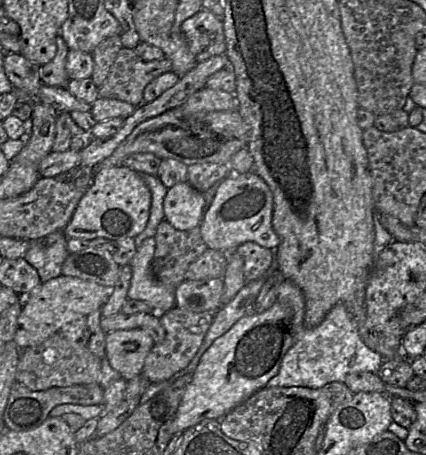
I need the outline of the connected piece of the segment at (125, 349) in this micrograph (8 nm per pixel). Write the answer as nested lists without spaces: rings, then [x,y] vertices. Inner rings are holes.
[[[118,330],[106,334],[105,357],[121,378],[131,380],[141,375],[145,359],[155,345],[144,330]]]

